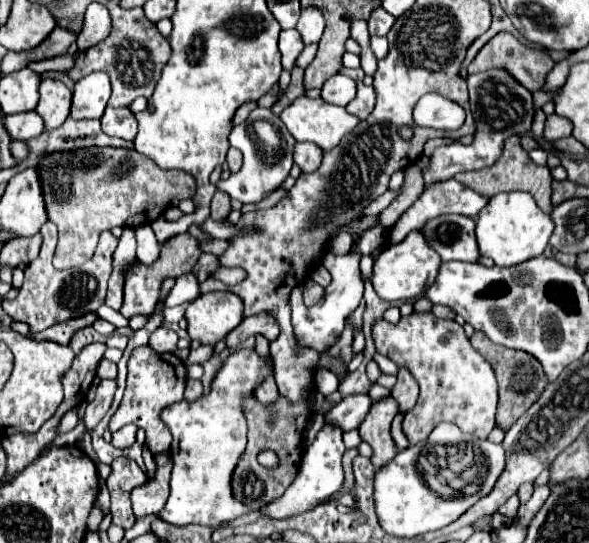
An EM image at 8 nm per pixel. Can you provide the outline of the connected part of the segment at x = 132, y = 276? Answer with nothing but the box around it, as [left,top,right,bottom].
[121,233,203,319]

